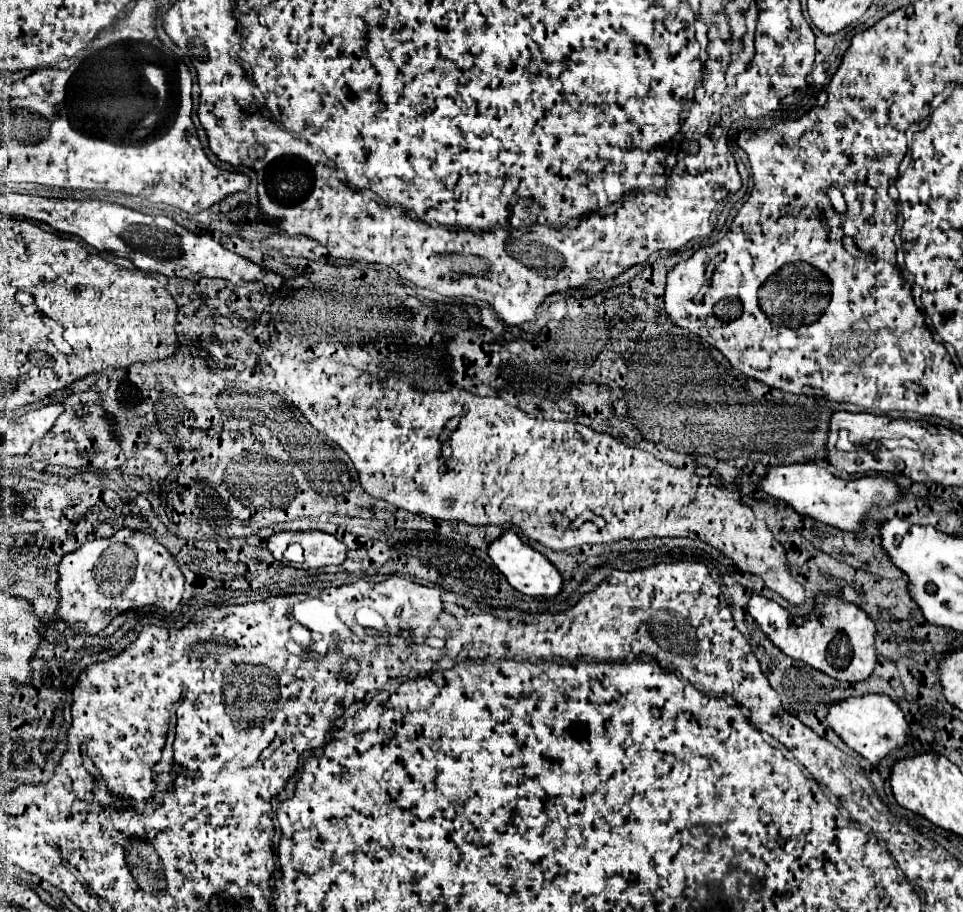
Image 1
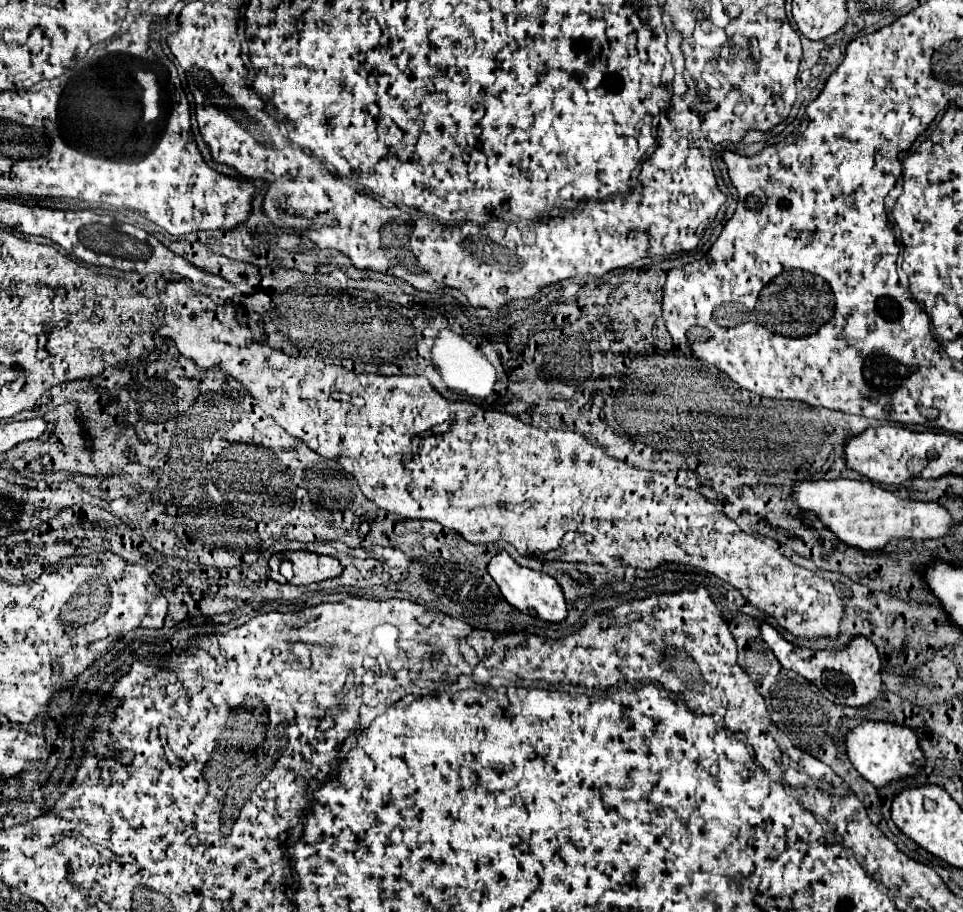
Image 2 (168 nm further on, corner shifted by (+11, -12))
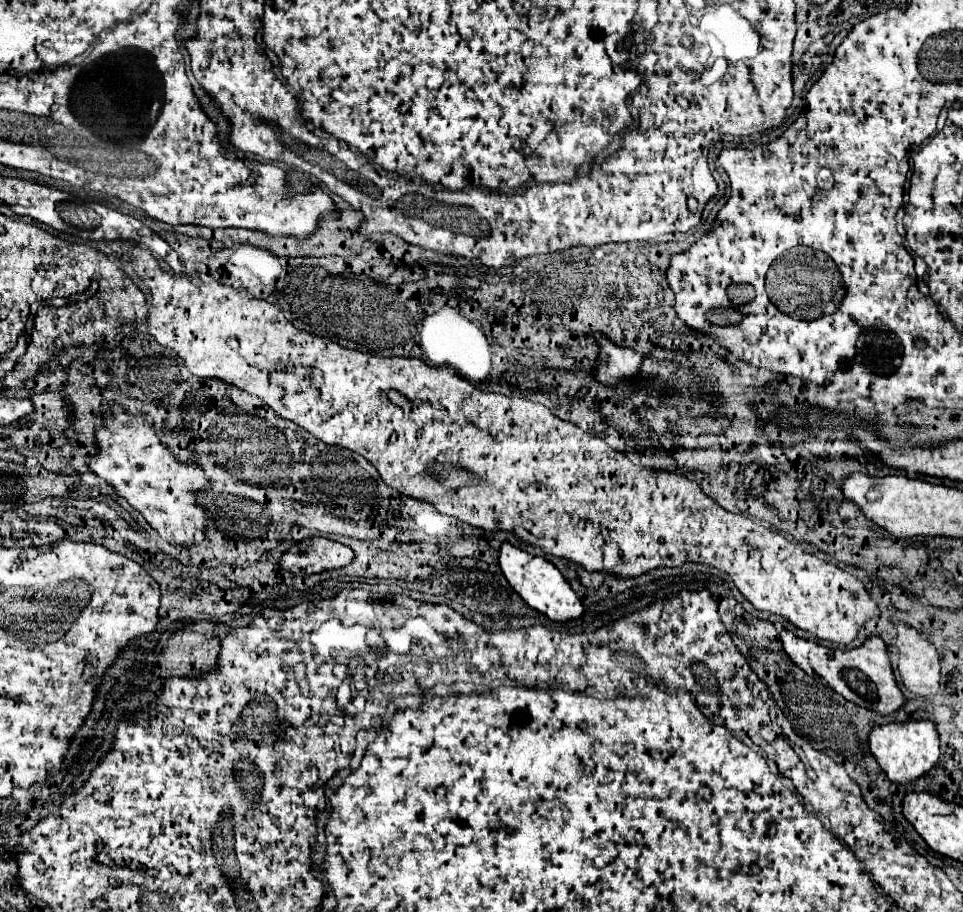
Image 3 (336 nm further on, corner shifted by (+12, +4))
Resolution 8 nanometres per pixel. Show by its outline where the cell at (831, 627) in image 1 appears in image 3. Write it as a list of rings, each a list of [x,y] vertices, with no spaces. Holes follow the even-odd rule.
[[[788,630],[780,632],[780,640],[784,644],[786,654],[792,658],[792,662],[798,668],[802,668],[808,676],[822,678],[822,682],[826,686],[830,686],[834,692],[842,694],[846,700],[854,702],[856,706],[868,708],[868,710],[874,710],[874,712],[886,716],[906,704],[906,698],[894,680],[888,650],[886,650],[886,644],[882,642],[882,638],[870,636],[860,648],[852,648],[852,650],[844,650],[844,652],[830,650],[816,642],[798,638]]]

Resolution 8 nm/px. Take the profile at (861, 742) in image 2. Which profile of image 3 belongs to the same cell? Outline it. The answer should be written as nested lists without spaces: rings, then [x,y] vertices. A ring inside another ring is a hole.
[[[930,720],[886,724],[872,730],[870,750],[876,756],[878,764],[884,768],[886,776],[894,784],[906,784],[906,782],[918,780],[920,776],[924,776],[936,766],[940,758],[940,738],[938,738],[936,724]]]

